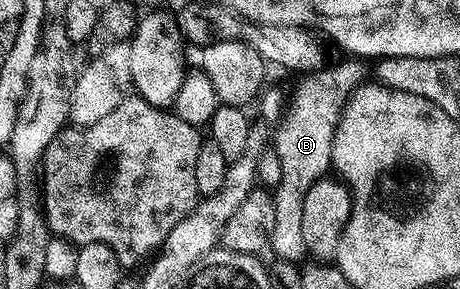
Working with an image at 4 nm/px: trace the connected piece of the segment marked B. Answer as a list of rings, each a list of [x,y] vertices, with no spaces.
[[[361,58],[354,59],[353,64],[341,65],[337,73],[330,76],[329,80],[317,80],[321,78],[307,78],[297,90],[278,125],[279,130],[275,136],[275,152],[279,162],[281,176],[279,188],[274,189],[273,201],[275,202],[275,225],[272,236],[269,239],[270,251],[276,259],[300,263],[302,257],[306,257],[306,242],[303,237],[303,201],[307,191],[319,179],[322,179],[332,167],[334,135],[337,132],[338,122],[344,115],[345,104],[349,97],[363,84],[371,74],[370,65]]]

